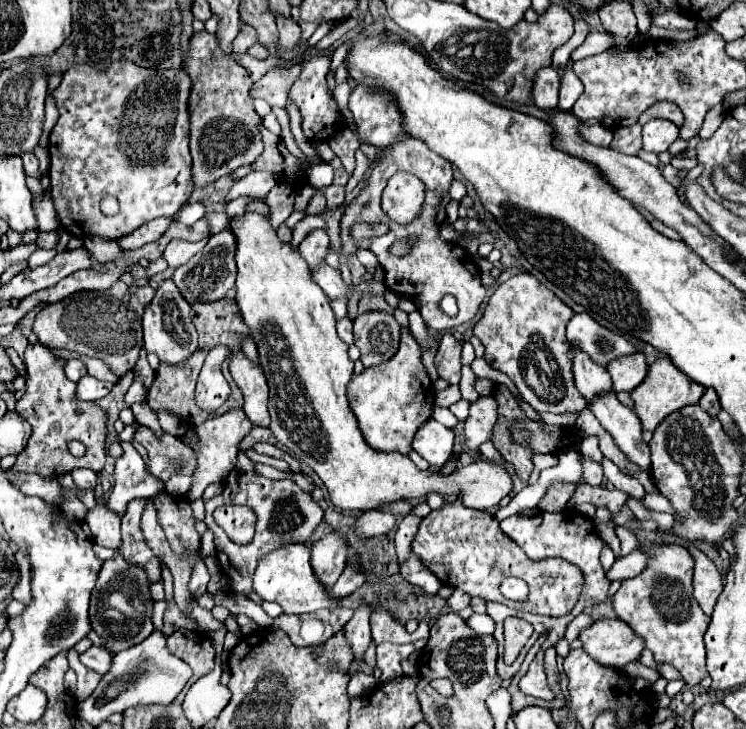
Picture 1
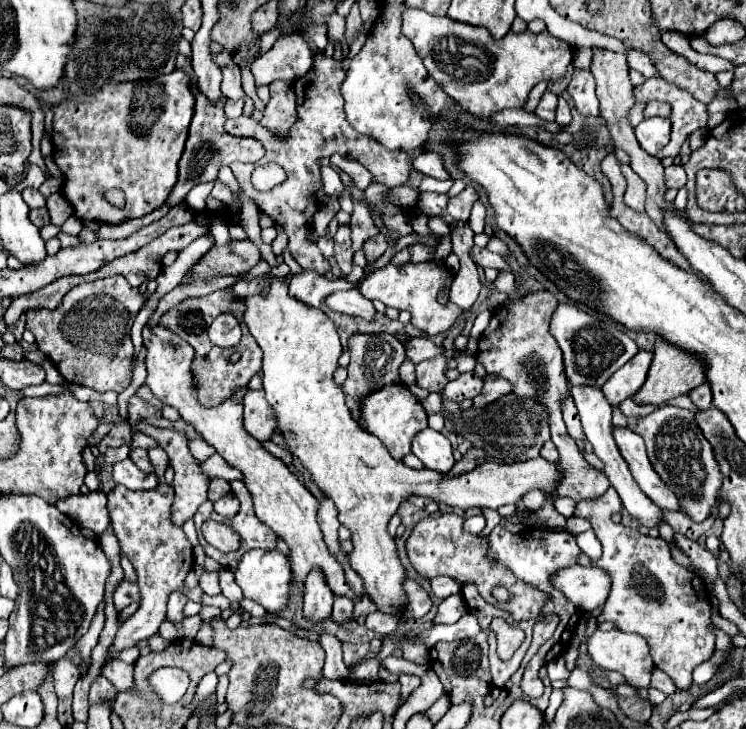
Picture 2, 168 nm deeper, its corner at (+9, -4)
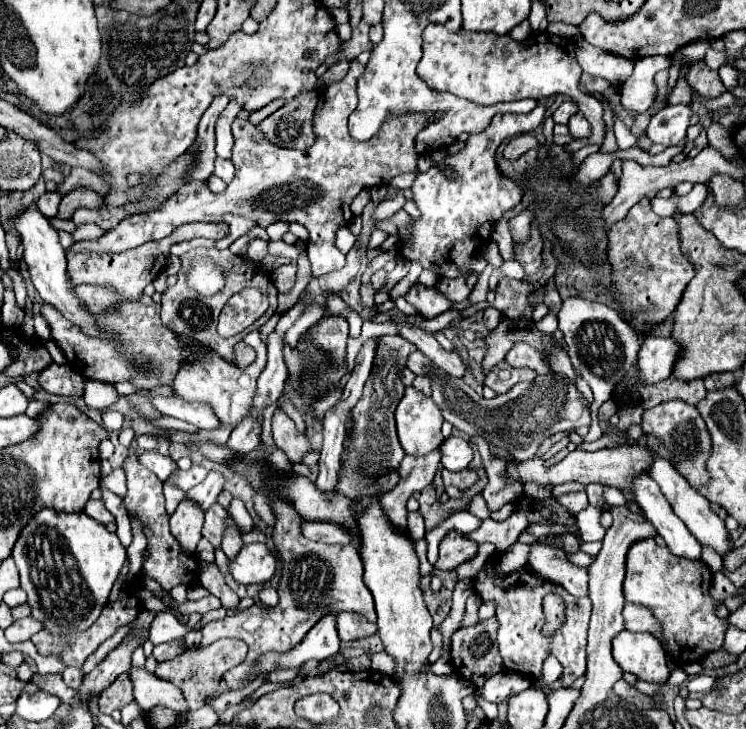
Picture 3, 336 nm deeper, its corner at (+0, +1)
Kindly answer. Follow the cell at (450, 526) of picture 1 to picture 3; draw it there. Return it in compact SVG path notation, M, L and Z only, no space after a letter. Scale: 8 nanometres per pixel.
M449 532L439 544L439 560L435 568L439 570L455 570L459 564L467 562L477 554L477 544L463 538L459 532Z

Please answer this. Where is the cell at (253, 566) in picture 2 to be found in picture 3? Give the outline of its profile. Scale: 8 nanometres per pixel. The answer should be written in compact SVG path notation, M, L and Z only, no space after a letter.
M259 542L243 544L233 562L229 562L229 574L239 584L263 584L273 578L277 570L275 554Z

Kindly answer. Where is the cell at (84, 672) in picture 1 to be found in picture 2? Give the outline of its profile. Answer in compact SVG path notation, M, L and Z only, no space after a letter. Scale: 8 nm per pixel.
M98 677L92 685L90 685L88 700L90 704L98 703L104 699L109 699L113 704L116 696L117 690L112 687L112 683L104 677Z

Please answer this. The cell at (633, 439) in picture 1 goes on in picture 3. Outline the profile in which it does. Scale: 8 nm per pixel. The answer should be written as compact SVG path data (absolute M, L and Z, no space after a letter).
M651 452L651 456L653 456L653 466L651 466L651 472L649 472L649 474L651 474L651 478L659 484L661 492L663 492L665 498L669 500L671 508L675 510L675 514L685 522L685 526L689 528L689 532L691 532L703 546L713 548L713 550L715 550L717 554L721 554L721 556L727 554L727 552L729 552L729 532L727 532L727 528L725 528L725 522L713 512L709 500L707 500L705 496L701 496L695 488L691 488L691 484L689 484L667 460L655 456L653 452Z

